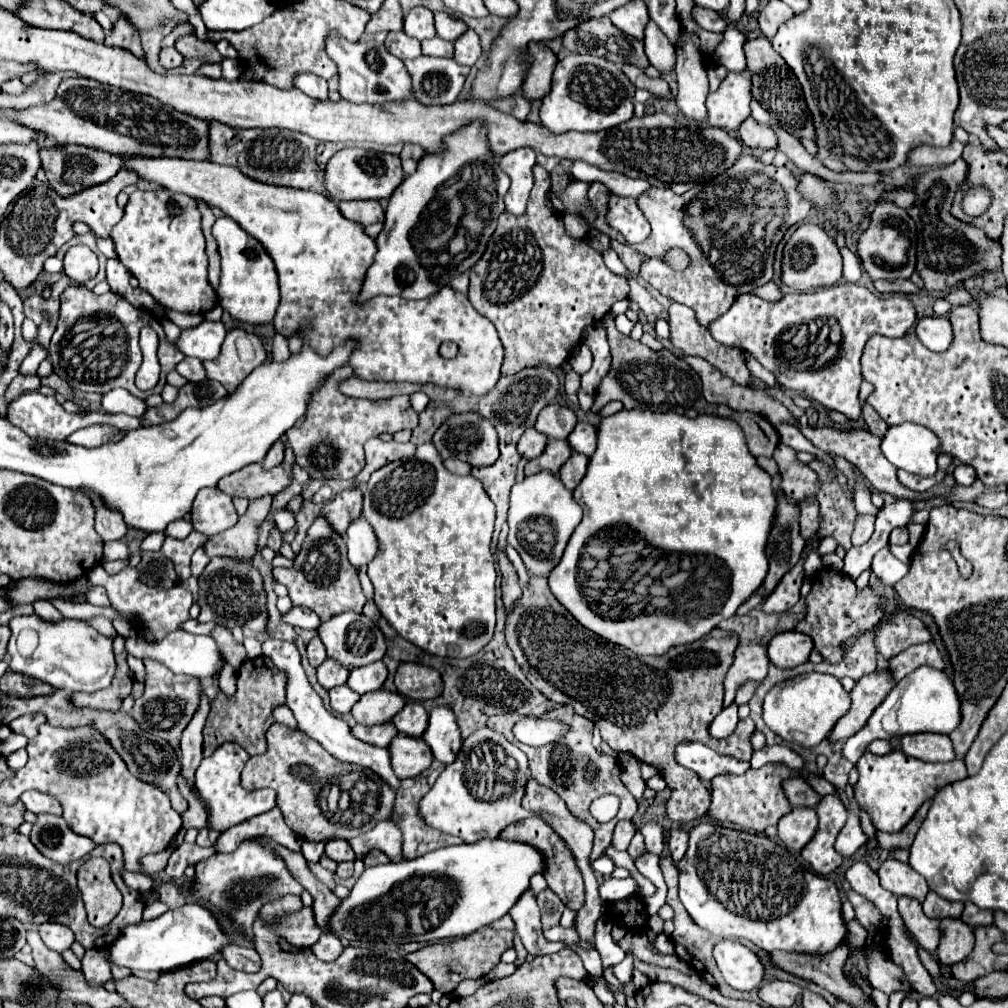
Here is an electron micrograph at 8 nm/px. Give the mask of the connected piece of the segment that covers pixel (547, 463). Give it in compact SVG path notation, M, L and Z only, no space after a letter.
M552 438L552 440L548 440L544 452L540 456L532 458L526 464L524 474L530 476L530 474L534 474L538 470L544 470L544 468L548 468L552 472L558 472L560 466L570 458L570 454L572 454L572 448L570 448L570 444L566 440L554 440Z

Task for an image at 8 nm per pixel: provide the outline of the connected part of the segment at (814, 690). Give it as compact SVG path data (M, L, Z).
M802 674L792 680L784 680L776 684L764 698L764 722L788 744L798 744L804 748L812 748L820 744L834 724L848 712L850 694L842 688L840 680L830 674Z

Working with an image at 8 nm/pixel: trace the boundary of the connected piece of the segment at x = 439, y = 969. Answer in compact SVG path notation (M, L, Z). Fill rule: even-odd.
M478 928L476 932L468 934L466 938L458 938L452 942L438 942L426 948L420 948L406 956L408 962L412 962L422 974L430 978L434 984L434 990L440 990L444 994L450 994L456 990L456 986L466 978L482 978L486 976L498 962L504 950L512 948L512 930L494 930L494 928Z

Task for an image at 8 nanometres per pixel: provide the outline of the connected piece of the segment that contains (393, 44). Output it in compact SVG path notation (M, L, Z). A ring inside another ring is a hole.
M390 32L386 36L384 44L386 44L386 50L390 54L394 54L396 58L400 58L400 60L416 58L416 56L422 54L420 52L420 42L414 40L414 38L410 38L410 36L406 36L404 32Z

